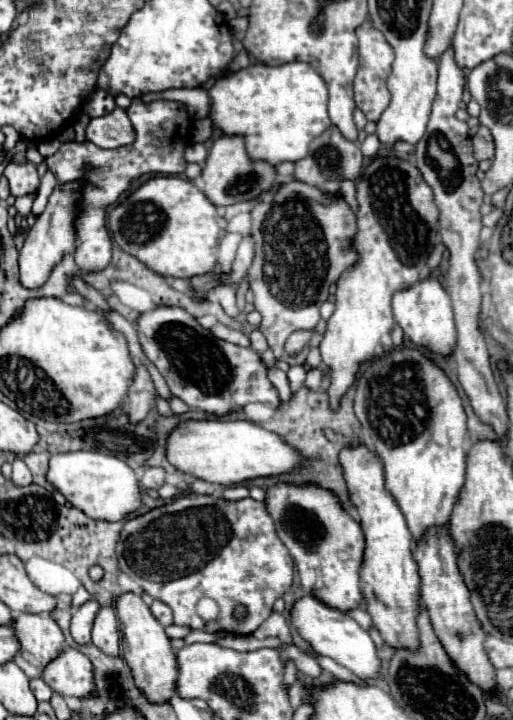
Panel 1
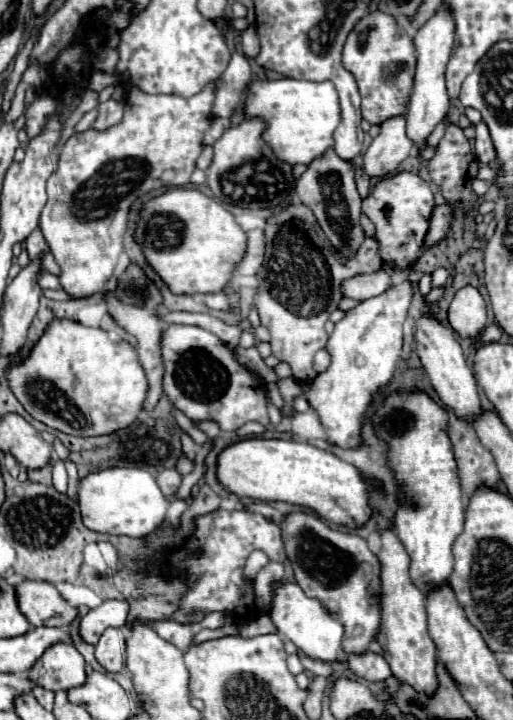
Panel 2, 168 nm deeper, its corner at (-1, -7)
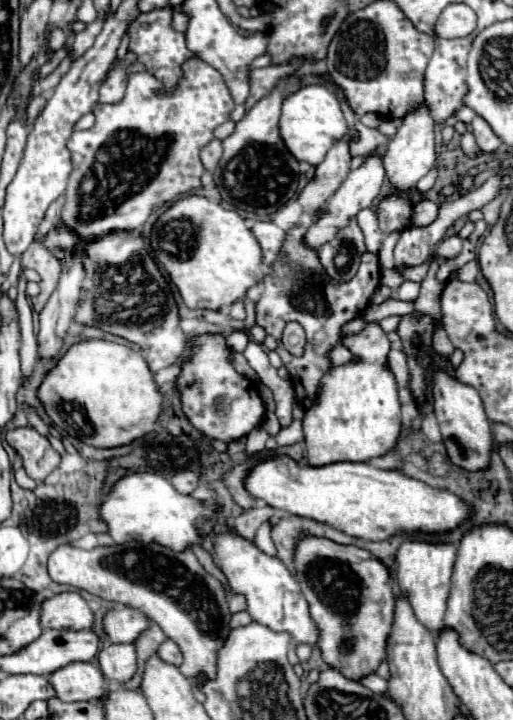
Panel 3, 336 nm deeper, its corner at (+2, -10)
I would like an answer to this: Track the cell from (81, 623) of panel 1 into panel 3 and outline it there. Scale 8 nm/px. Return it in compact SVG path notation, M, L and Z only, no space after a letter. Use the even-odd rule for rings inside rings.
M124 606L120 610L110 610L102 618L104 632L110 638L110 642L134 642L142 630L148 626L146 614L142 610Z

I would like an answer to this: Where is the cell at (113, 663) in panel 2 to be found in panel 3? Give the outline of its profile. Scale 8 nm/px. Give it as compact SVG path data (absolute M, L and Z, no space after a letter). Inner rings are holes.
M108 644L98 652L98 664L102 674L114 682L124 684L136 672L136 652L132 644Z

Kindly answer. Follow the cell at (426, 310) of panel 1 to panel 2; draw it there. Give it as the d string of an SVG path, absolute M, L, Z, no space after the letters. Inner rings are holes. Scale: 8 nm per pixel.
M429 315L419 319L417 321L417 355L421 359L423 371L427 373L435 393L439 395L441 403L445 407L449 407L459 419L463 419L467 423L477 421L483 415L477 383L475 383L471 369L467 367L461 345L457 343L457 337L451 331L451 327L443 327L437 319L433 319Z

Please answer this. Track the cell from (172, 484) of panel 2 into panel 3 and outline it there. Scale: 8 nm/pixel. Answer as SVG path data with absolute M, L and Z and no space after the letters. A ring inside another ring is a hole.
M178 470L178 472L172 472L170 475L170 482L172 486L180 492L180 494L190 494L194 488L196 488L196 482L198 482L198 474L194 474L192 470Z

